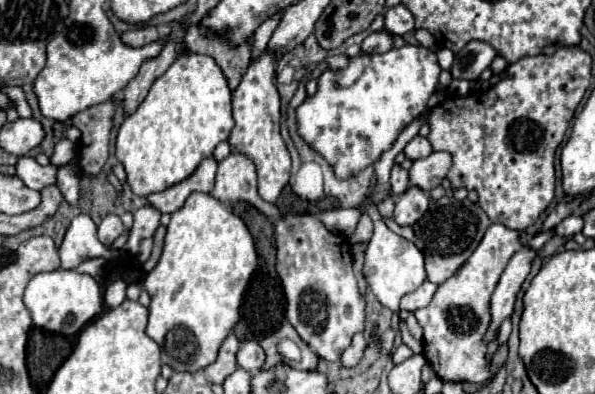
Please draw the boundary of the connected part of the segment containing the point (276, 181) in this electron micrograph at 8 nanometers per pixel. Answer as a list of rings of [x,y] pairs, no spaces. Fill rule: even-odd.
[[[265,48],[261,56],[249,64],[239,86],[233,90],[235,128],[231,130],[229,136],[229,144],[255,162],[259,176],[259,196],[269,204],[275,204],[275,200],[279,198],[283,186],[289,182],[289,170],[291,170],[289,150],[281,138],[281,104],[279,104],[279,92],[273,84],[275,62],[277,56]]]

